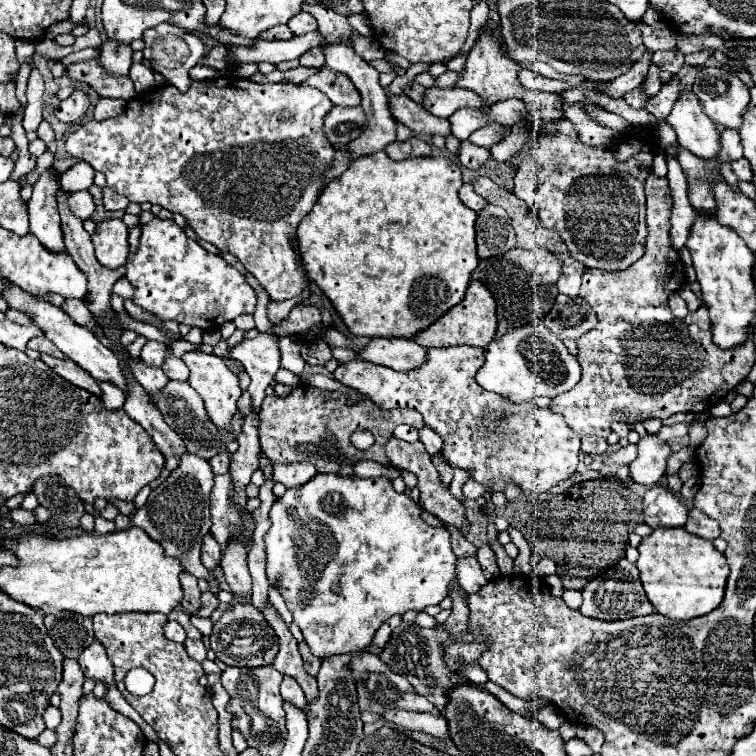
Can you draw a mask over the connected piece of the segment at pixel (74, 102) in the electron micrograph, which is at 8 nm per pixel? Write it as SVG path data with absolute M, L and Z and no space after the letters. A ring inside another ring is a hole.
M74 91L68 99L60 101L54 109L54 115L62 123L76 123L88 111L88 95L84 91Z

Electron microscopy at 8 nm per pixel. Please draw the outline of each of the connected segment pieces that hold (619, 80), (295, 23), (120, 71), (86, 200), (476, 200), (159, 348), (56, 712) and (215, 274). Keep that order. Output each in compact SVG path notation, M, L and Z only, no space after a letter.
M646 51L646 53L642 55L642 59L638 59L638 61L632 65L632 69L630 69L628 73L624 73L624 75L616 77L614 81L610 81L608 87L604 89L604 93L610 95L610 97L616 97L616 99L622 99L624 93L628 93L628 91L640 87L642 81L644 81L644 77L646 77L646 73L648 73L650 57L652 57L652 53Z
M300 11L296 17L292 17L292 21L288 21L288 27L294 35L306 35L316 29L316 19L312 19L308 13Z
M106 39L100 47L100 63L104 69L110 69L116 75L128 75L128 69L132 65L132 49L130 45L118 43L114 39Z
M76 191L76 193L70 193L70 209L72 213L76 213L76 217L86 221L92 217L96 203L88 191Z
M464 183L464 185L460 187L460 201L462 201L466 207L474 209L474 211L480 211L480 209L486 207L486 201L480 199L478 193L474 193L474 189L472 189L470 183Z
M148 341L140 351L140 359L146 365L162 365L166 359L166 345L158 341Z
M48 705L48 707L46 707L46 711L44 711L46 727L48 727L48 729L56 729L56 727L60 725L60 719L62 719L60 709L58 709L58 707L54 707L54 705Z
M152 219L148 225L142 225L142 243L138 243L134 257L126 263L124 277L134 287L134 303L156 315L160 321L186 323L208 331L218 329L226 321L234 321L242 313L254 313L256 307L256 293L246 283L244 275L230 267L220 255L208 253L194 239L188 239L172 219Z

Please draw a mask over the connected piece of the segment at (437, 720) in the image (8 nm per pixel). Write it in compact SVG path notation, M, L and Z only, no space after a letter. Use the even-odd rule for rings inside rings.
M390 709L388 713L384 713L384 719L410 731L422 731L438 739L448 737L448 723L442 713L436 715L436 713L412 713L402 709Z

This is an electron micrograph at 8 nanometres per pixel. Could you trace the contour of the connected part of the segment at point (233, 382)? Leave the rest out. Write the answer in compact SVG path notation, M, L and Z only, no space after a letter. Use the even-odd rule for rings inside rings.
M188 351L182 355L182 361L188 365L190 369L190 377L188 377L188 385L192 389L196 389L200 393L200 397L204 399L208 417L212 419L212 423L216 423L220 429L226 429L228 433L232 433L232 413L236 411L236 401L240 397L240 385L238 385L238 377L228 369L228 365L224 363L224 359L216 357L216 355L206 355L202 351Z

